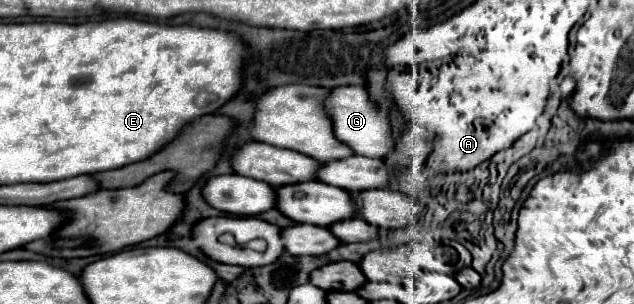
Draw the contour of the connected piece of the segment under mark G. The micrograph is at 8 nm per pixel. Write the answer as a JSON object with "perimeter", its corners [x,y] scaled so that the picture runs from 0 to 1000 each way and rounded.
{"perimeter":[[[573,283],[560,289],[522,289],[516,303],[516,368],[522,368],[522,401],[535,467],[547,474],[566,513],[607,513],[617,500],[617,408],[614,388],[591,355]]]}

